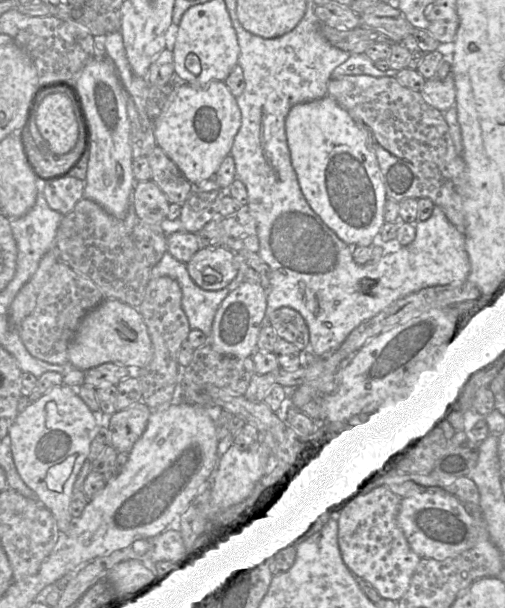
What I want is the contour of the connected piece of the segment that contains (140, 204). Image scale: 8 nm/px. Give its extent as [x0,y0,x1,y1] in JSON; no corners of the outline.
[132,180,170,224]

